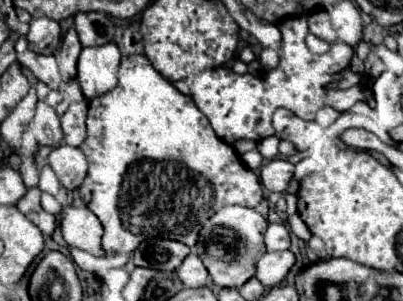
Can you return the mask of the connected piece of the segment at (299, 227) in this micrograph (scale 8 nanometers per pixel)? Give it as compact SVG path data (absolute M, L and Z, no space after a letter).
M292 214L292 216L290 216L290 222L288 222L288 224L290 224L290 230L292 230L292 232L294 232L294 234L296 234L298 238L302 238L302 240L306 240L306 242L310 240L312 232L308 230L308 226L306 226L306 224L302 222L302 218L300 218L298 214Z

